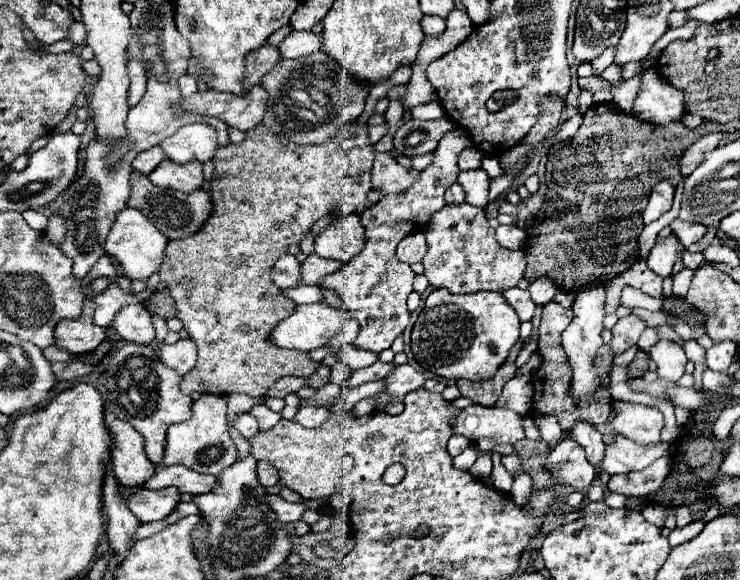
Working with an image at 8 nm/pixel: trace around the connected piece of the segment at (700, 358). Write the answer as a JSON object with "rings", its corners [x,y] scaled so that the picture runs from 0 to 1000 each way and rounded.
{"rings":[[[930,586],[930,590],[924,590],[924,607],[927,607],[927,614],[930,617],[935,617],[935,624],[938,624],[938,631],[941,631],[941,638],[938,638],[938,652],[943,652],[943,655],[949,655],[949,641],[957,634],[954,631],[954,603],[941,590],[941,586]]]}

